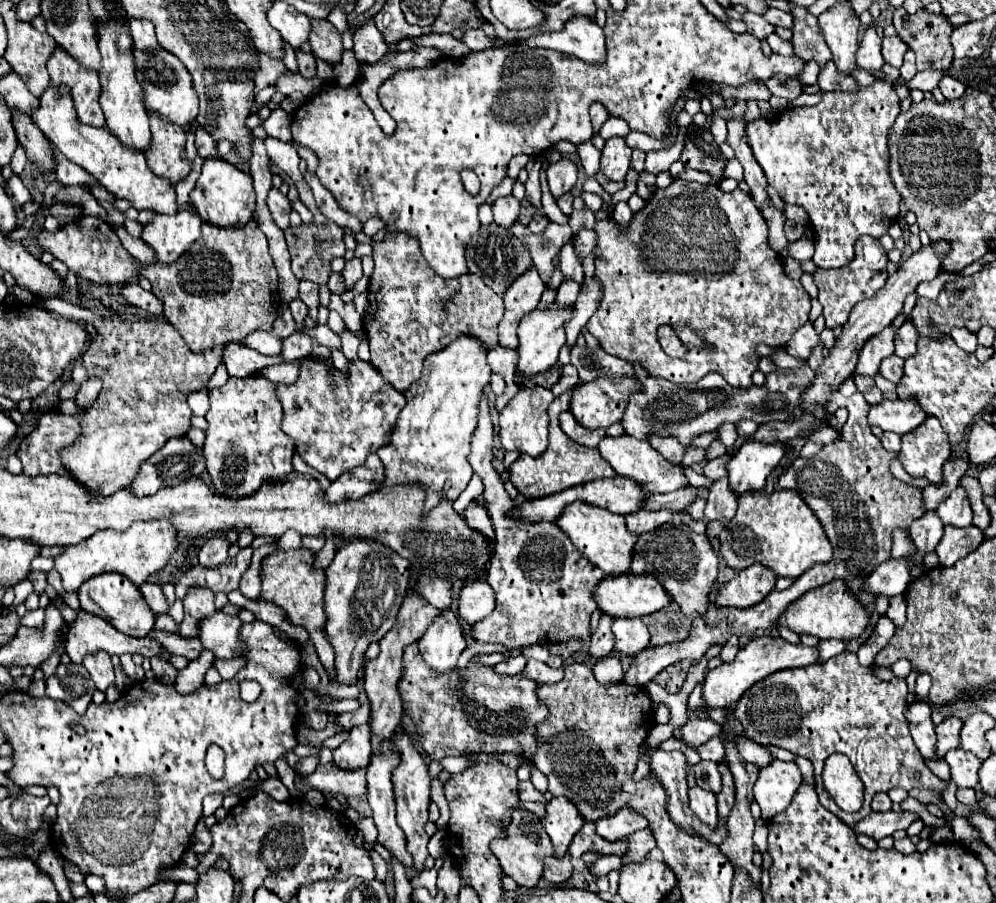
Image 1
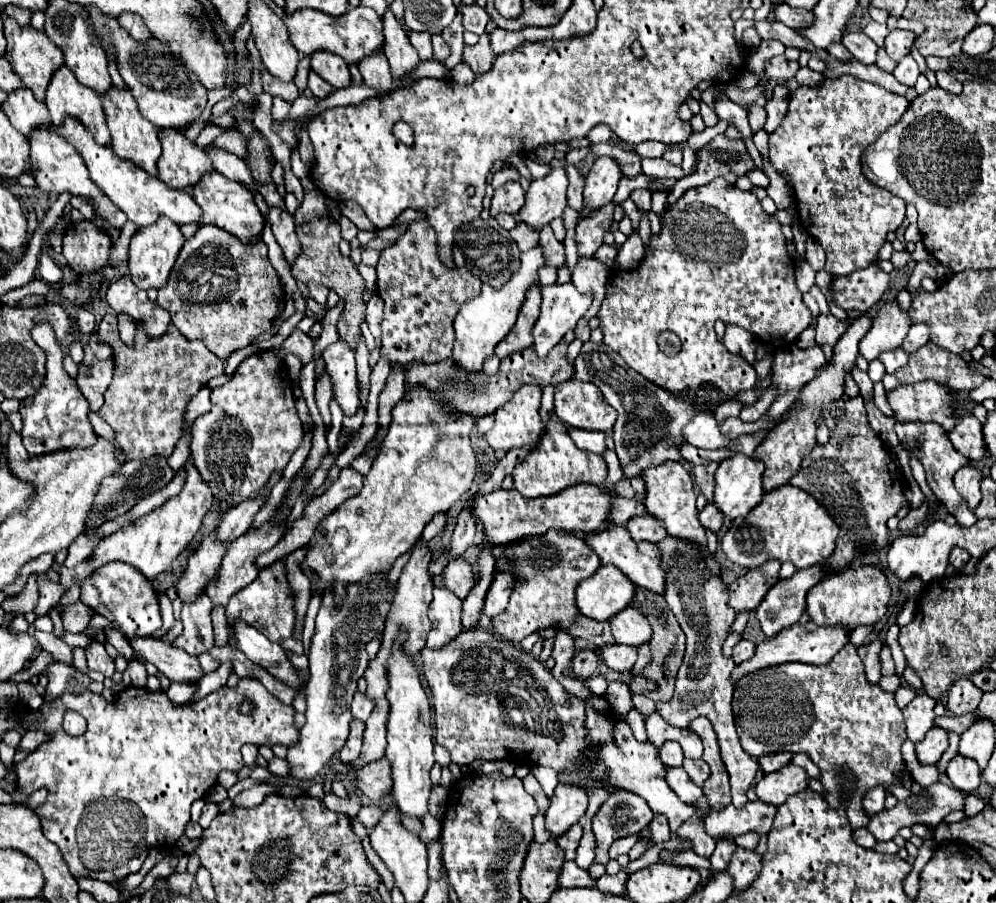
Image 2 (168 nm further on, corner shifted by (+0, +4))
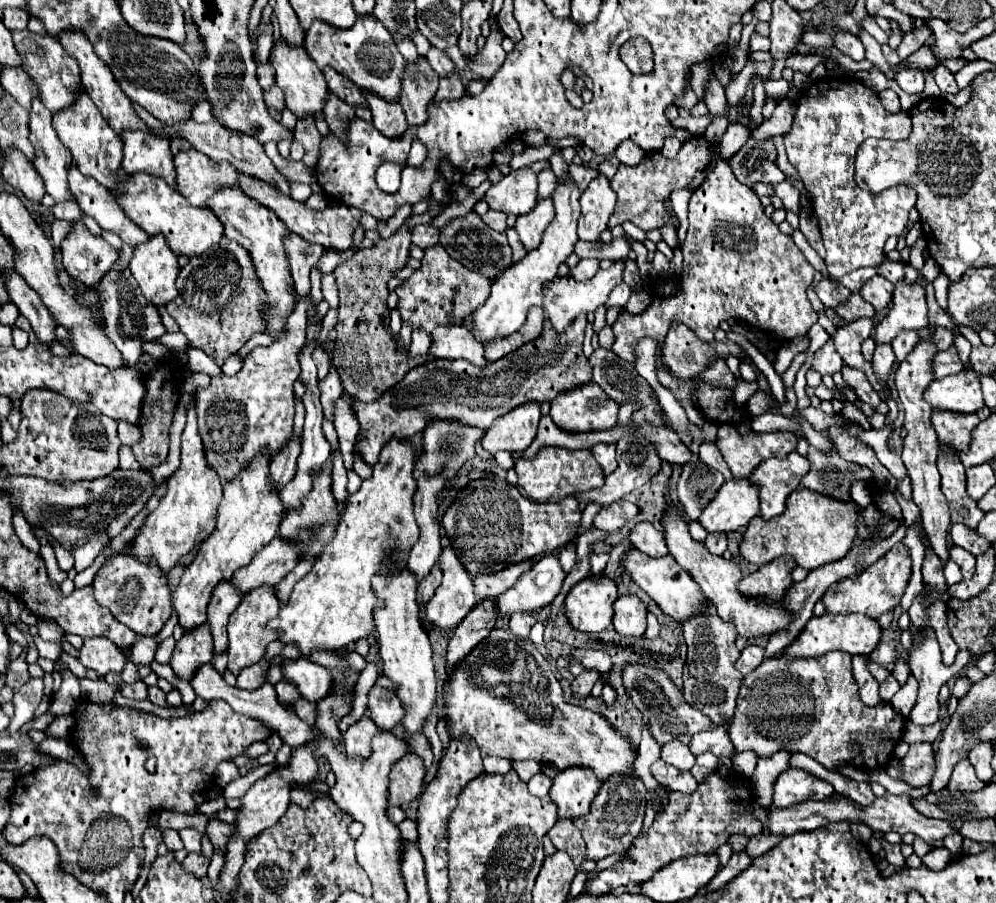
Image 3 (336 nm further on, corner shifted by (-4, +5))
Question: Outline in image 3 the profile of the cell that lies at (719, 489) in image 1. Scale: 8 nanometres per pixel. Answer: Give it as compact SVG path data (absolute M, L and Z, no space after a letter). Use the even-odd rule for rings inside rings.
M709 533L705 547L709 547L709 551L713 551L713 555L722 556L727 549L727 537L719 535L719 533Z

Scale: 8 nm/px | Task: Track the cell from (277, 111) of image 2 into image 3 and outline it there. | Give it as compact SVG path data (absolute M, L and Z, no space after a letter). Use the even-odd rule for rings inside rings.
M275 83L269 87L269 91L265 91L265 103L267 103L269 107L277 109L277 111L283 111L283 109L285 109L283 93L281 93L281 89L279 89Z

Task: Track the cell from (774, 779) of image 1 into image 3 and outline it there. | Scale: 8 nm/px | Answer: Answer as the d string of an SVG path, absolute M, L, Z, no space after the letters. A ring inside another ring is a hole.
M789 769L779 775L775 781L775 795L773 805L785 809L795 803L803 803L807 799L825 801L835 793L833 785L825 783L819 777L813 777L811 773L805 773L805 769Z

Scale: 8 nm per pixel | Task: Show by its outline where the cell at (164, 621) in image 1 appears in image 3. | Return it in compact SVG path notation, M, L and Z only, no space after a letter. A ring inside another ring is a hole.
M169 637L165 639L159 647L157 647L157 653L155 653L155 661L161 663L161 665L167 665L169 659L171 659L171 653L173 653L173 647L175 647L175 639Z

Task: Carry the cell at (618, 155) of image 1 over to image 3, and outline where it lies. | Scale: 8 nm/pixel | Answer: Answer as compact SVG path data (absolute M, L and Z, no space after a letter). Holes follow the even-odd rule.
M599 175L581 195L581 217L579 217L579 239L601 241L601 233L607 229L609 217L615 209L615 193L605 175Z

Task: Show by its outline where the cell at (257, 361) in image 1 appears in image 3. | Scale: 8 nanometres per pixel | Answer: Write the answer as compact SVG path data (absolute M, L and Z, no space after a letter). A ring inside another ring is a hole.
M317 347L317 351L313 353L313 361L315 361L317 369L319 369L319 379L323 379L323 377L329 373L329 367L331 367L329 355L327 355L321 347Z

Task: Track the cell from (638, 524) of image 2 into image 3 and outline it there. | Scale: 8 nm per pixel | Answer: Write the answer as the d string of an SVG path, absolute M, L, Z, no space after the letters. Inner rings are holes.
M637 523L633 527L629 539L635 549L643 551L649 557L661 557L661 555L669 553L663 533L653 523Z

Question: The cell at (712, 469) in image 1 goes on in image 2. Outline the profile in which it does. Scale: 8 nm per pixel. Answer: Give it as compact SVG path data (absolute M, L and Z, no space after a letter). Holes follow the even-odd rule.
M709 462L705 466L695 466L695 470L693 470L695 486L707 496L707 502L713 500L713 478L715 478L717 466L719 466L717 462Z

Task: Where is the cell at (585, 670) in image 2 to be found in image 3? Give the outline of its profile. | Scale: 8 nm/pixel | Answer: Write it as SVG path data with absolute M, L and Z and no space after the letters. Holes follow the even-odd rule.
M583 671L581 675L577 675L575 681L571 683L571 693L573 693L573 697L585 699L585 697L591 693L591 689L593 689L593 685L595 685L597 681L599 681L599 673L597 673L597 671Z

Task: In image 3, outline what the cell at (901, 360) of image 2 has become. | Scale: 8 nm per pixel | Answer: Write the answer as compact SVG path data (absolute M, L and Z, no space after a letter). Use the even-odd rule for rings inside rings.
M905 331L905 333L899 333L899 335L891 341L897 361L903 361L903 359L913 351L913 345L917 345L917 341L919 341L917 331Z

